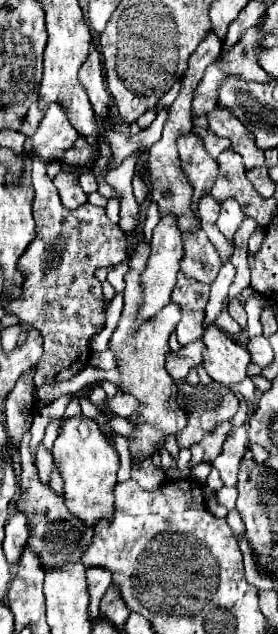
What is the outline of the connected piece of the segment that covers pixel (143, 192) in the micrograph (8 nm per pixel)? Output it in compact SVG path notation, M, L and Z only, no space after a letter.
M135 176L133 178L133 194L135 194L135 198L137 198L139 204L143 204L147 200L147 190L149 190L147 184L139 176Z

